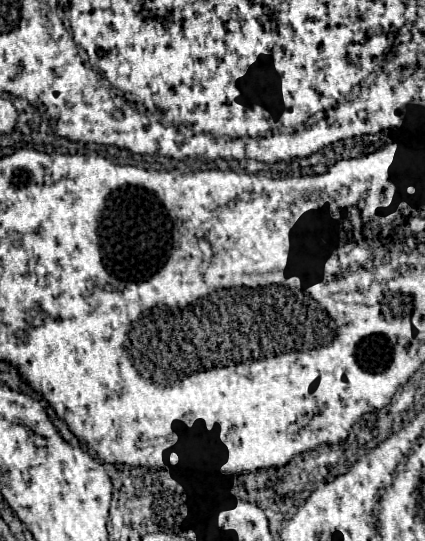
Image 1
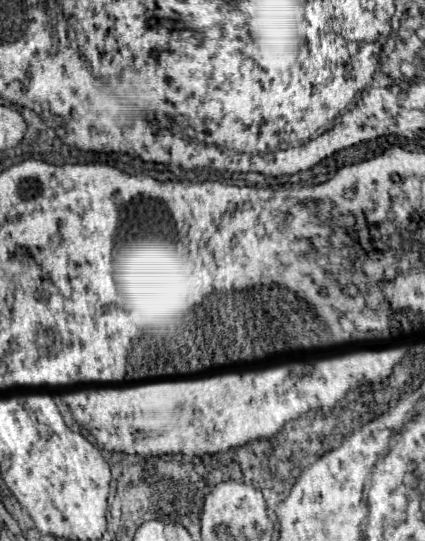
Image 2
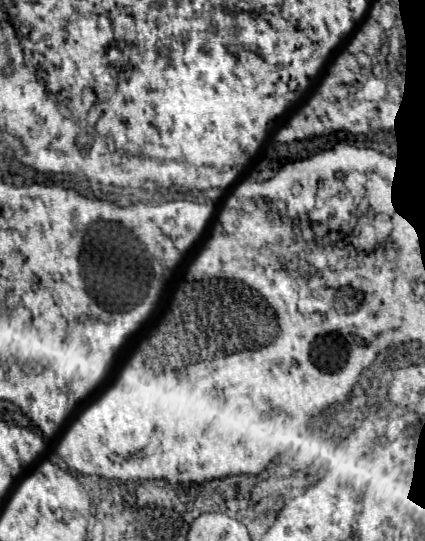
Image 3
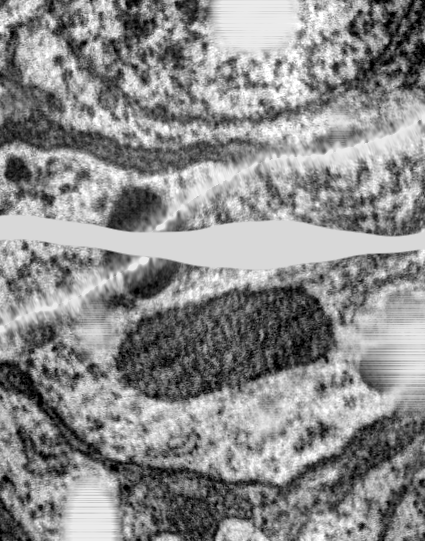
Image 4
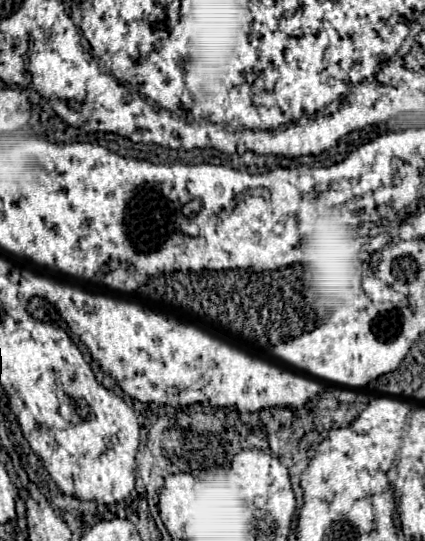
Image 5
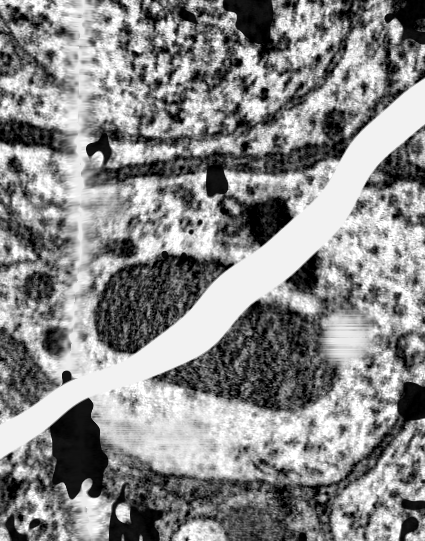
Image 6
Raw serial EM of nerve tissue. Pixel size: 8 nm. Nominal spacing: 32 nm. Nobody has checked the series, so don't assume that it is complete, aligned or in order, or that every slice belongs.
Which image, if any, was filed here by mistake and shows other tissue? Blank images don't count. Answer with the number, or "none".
none

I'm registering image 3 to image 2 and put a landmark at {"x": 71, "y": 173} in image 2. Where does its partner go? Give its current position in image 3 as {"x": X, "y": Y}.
{"x": 29, "y": 192}

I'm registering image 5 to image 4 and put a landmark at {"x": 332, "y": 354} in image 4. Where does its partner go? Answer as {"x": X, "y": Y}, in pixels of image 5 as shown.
{"x": 340, "y": 316}

